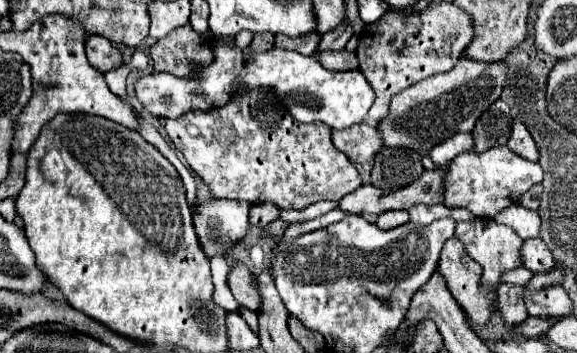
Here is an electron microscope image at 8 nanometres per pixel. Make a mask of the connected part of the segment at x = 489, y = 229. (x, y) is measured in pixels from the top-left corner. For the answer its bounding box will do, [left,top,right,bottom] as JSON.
[455,218,523,288]

